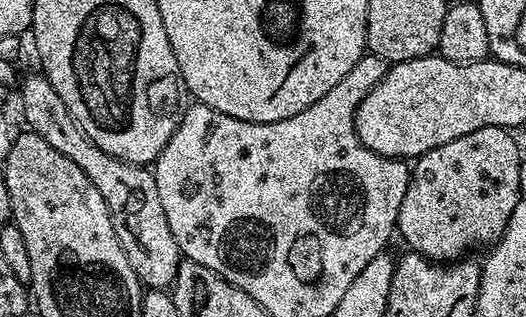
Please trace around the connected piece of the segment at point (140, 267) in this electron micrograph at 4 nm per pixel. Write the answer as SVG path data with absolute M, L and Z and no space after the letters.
M34 71L20 78L21 113L25 116L28 132L38 133L55 151L67 155L71 163L77 164L95 183L99 195L103 195L103 203L107 203L111 223L115 227L115 235L119 235L119 243L123 247L123 255L127 255L127 263L141 280L142 286L149 289L168 290L177 278L178 267L182 260L181 249L175 243L171 233L171 223L167 223L167 214L163 212L163 202L159 200L159 187L155 187L152 168L144 165L132 165L123 159L115 159L115 155L107 155L103 147L99 147L85 134L83 127L67 111L67 103L59 99L59 91L51 87L51 83L40 71Z

